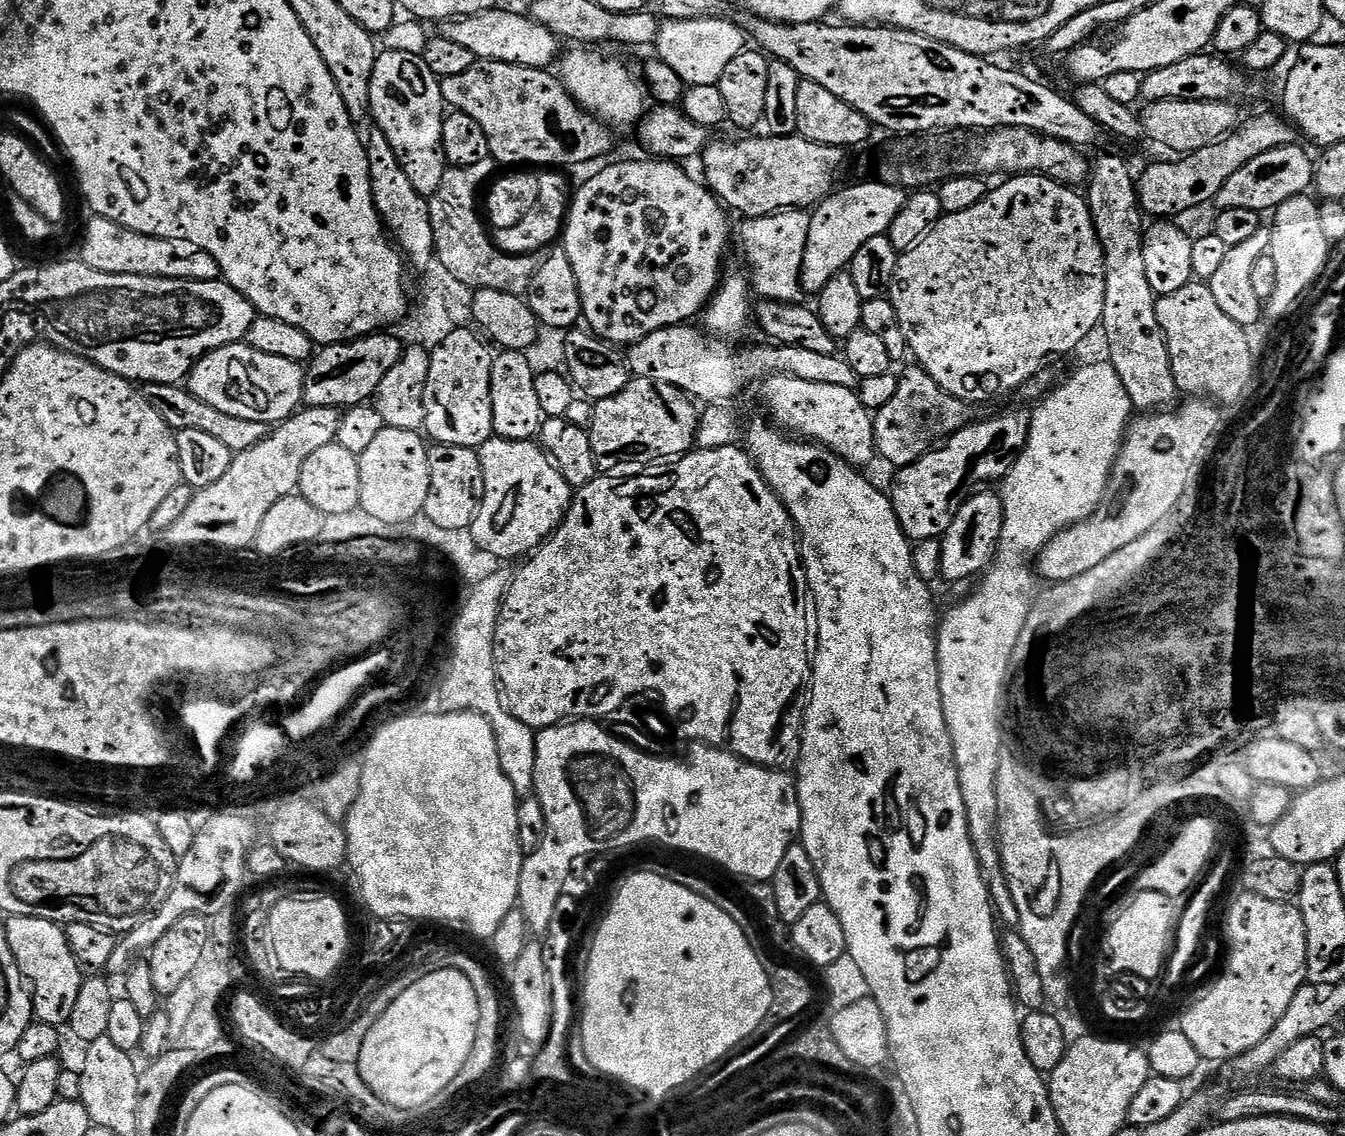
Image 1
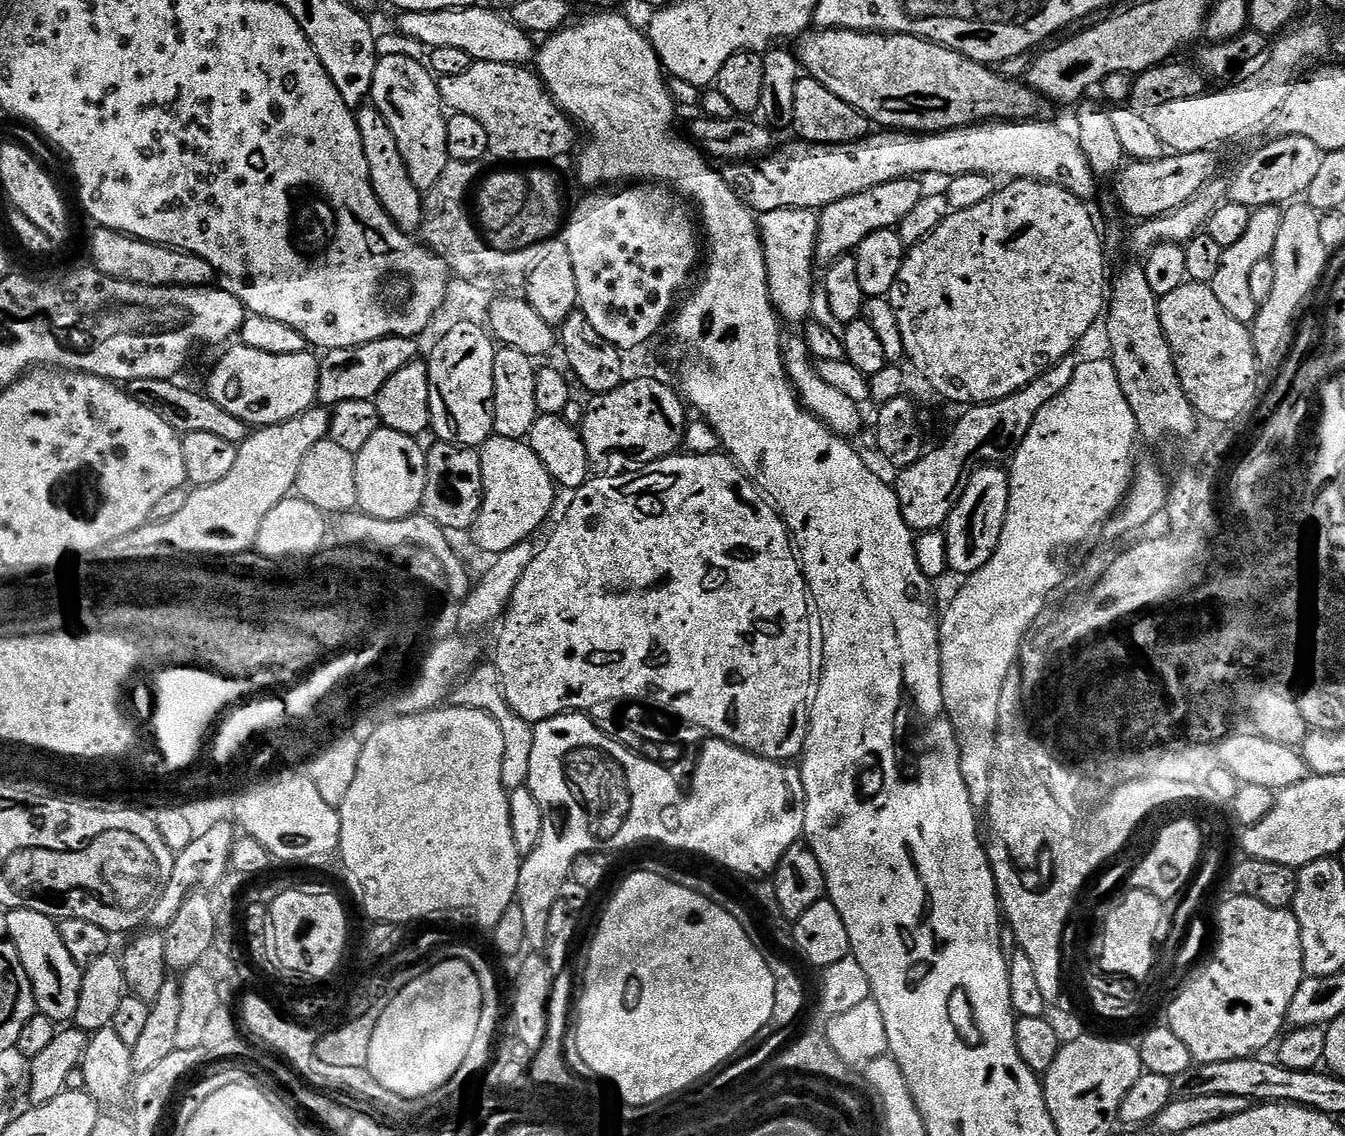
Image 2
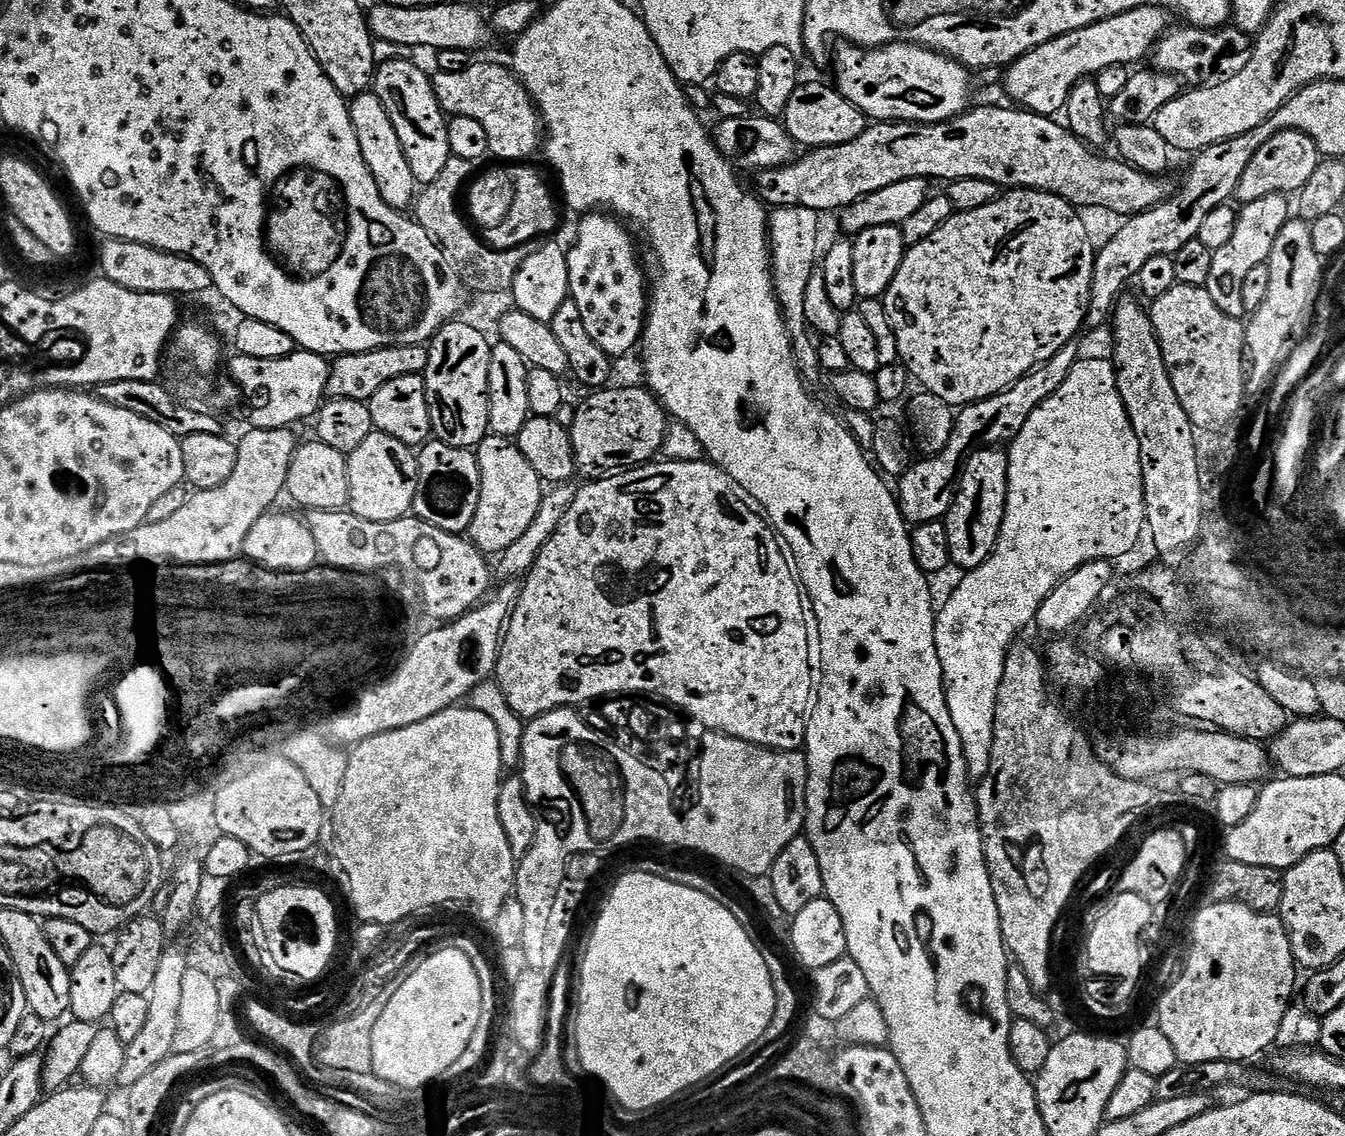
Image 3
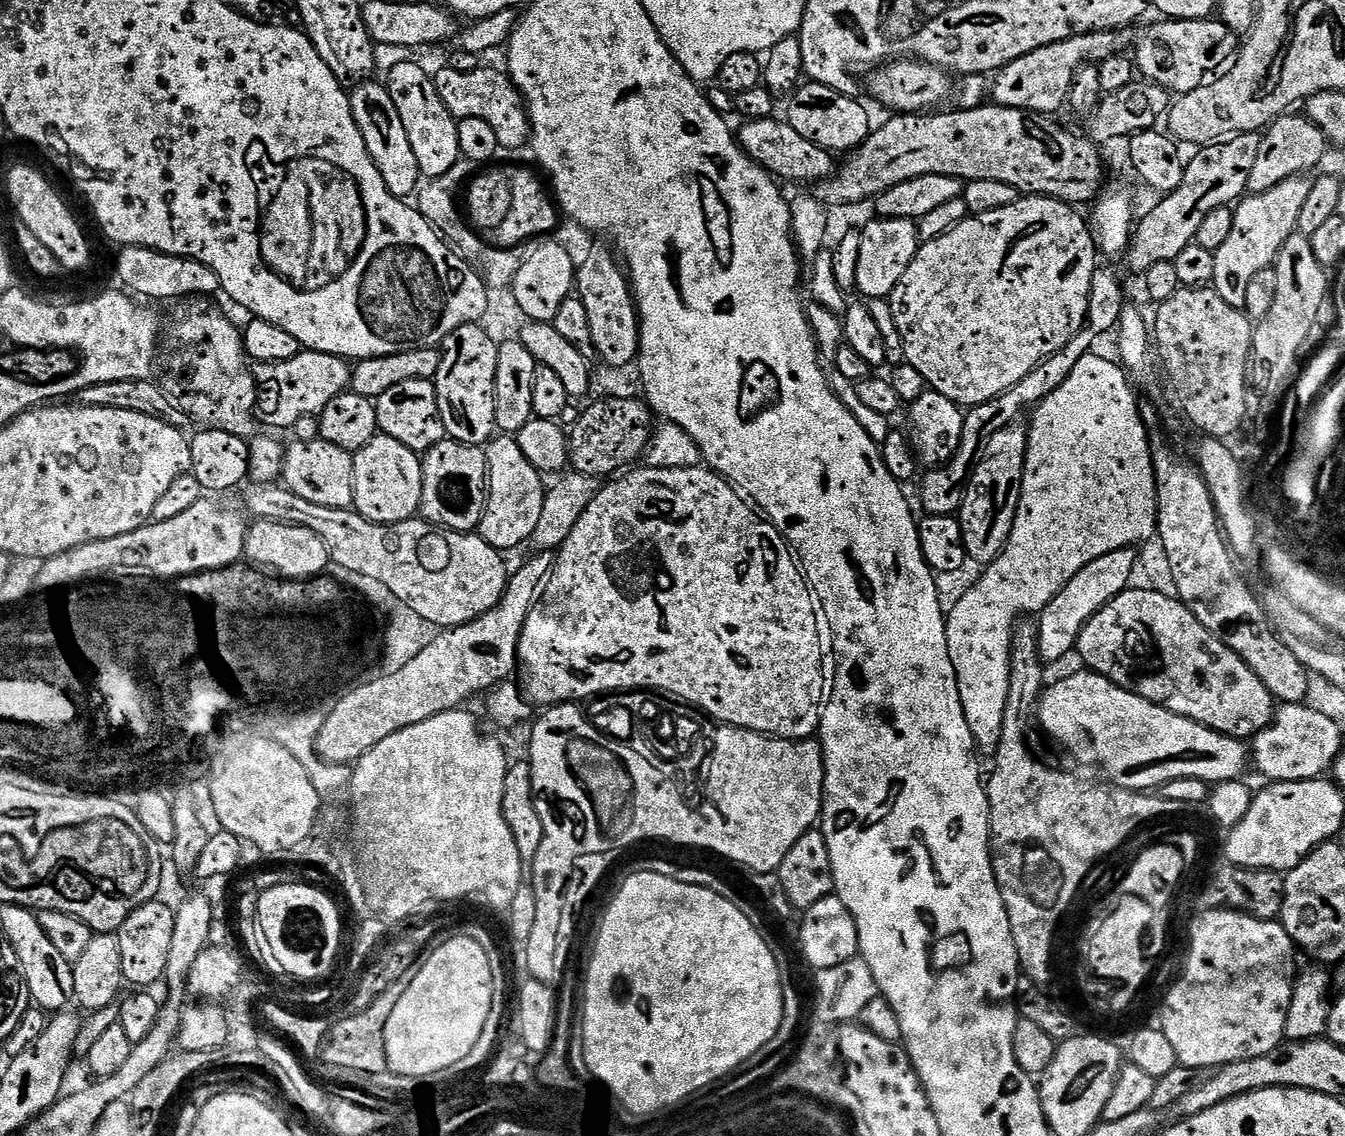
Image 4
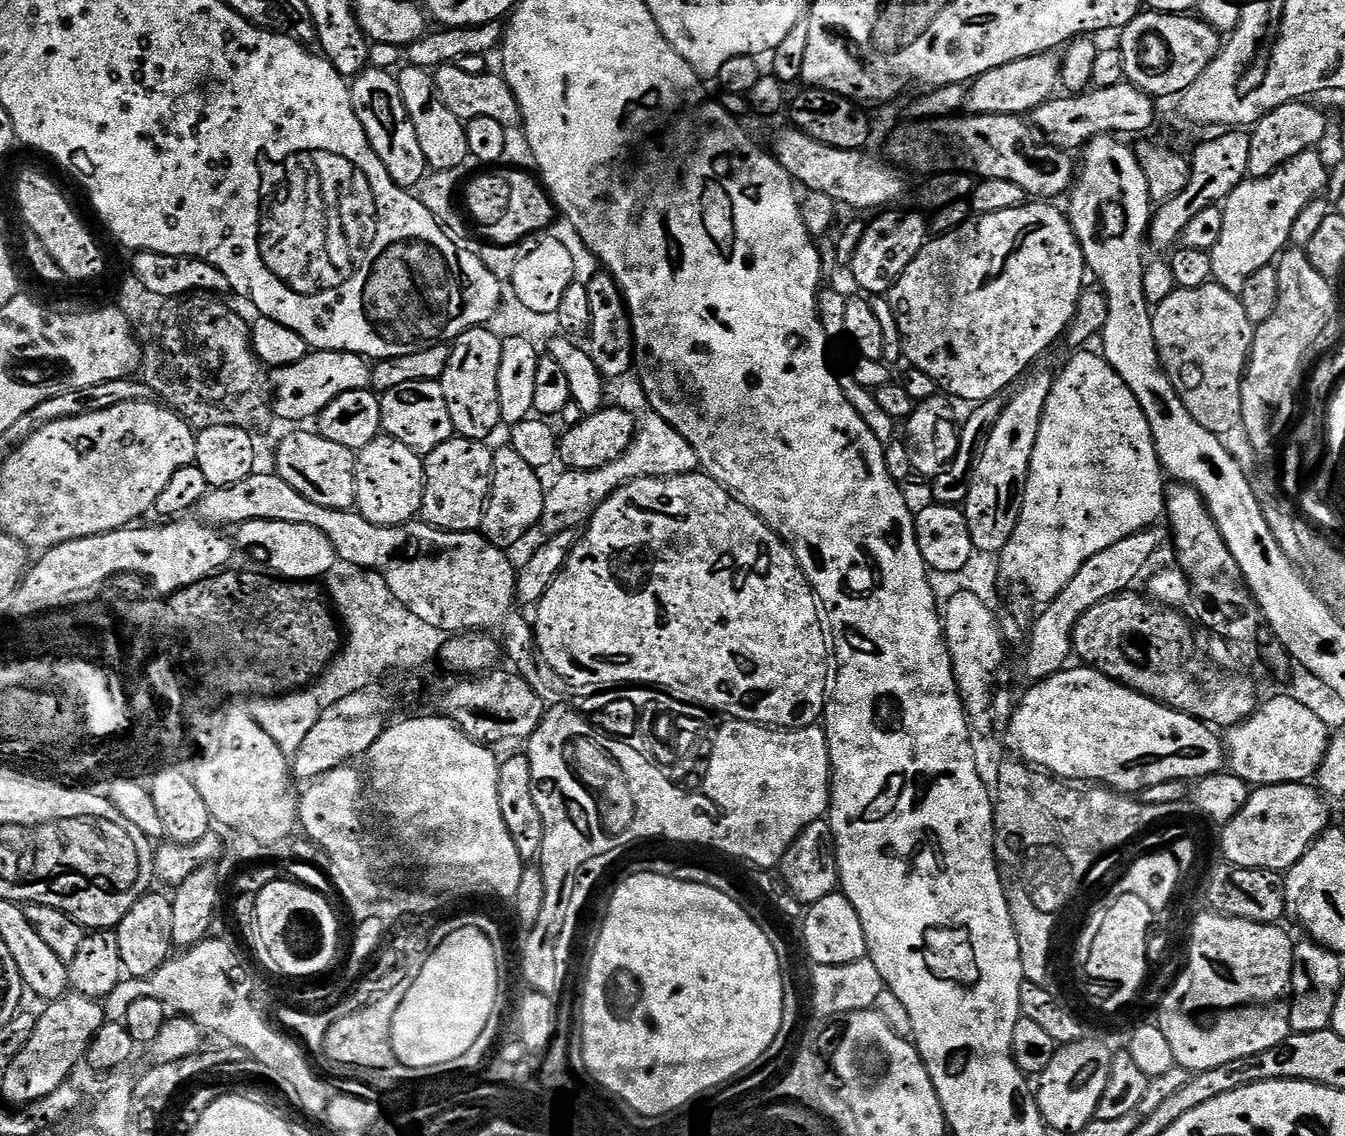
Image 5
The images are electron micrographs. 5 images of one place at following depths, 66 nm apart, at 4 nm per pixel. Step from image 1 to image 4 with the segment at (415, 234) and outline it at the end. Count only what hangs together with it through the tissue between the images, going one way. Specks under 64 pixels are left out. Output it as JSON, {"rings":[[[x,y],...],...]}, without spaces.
{"rings":[[[365,82],[355,85],[351,93],[354,122],[366,142],[366,150],[370,158],[374,158],[374,166],[378,166],[378,174],[382,174],[382,182],[390,190],[390,194],[401,198],[415,193],[421,187],[422,177],[418,158],[414,158],[414,150],[410,147],[410,138],[406,138],[406,126],[402,126],[402,118],[398,118],[398,106],[394,106],[394,98],[390,98],[387,87],[383,83]]]}

